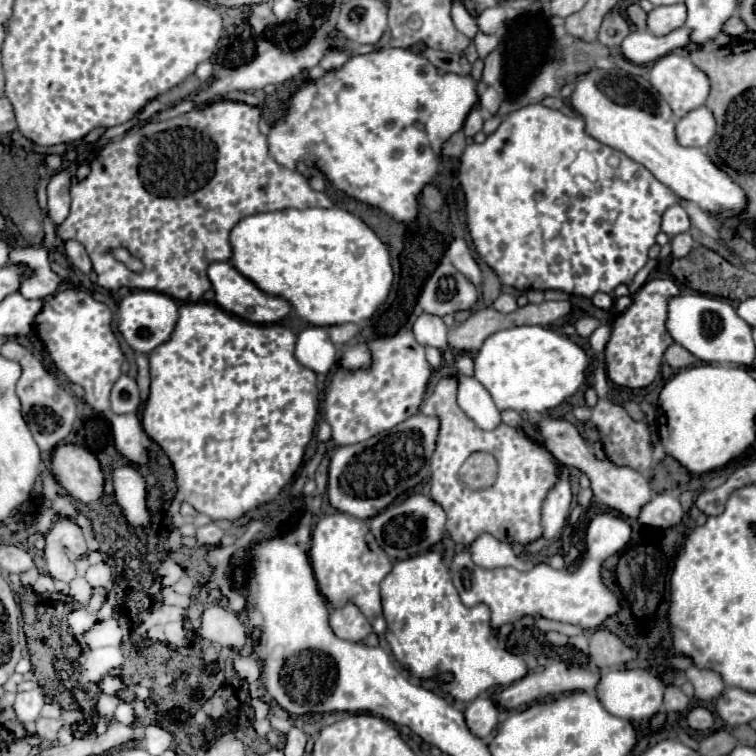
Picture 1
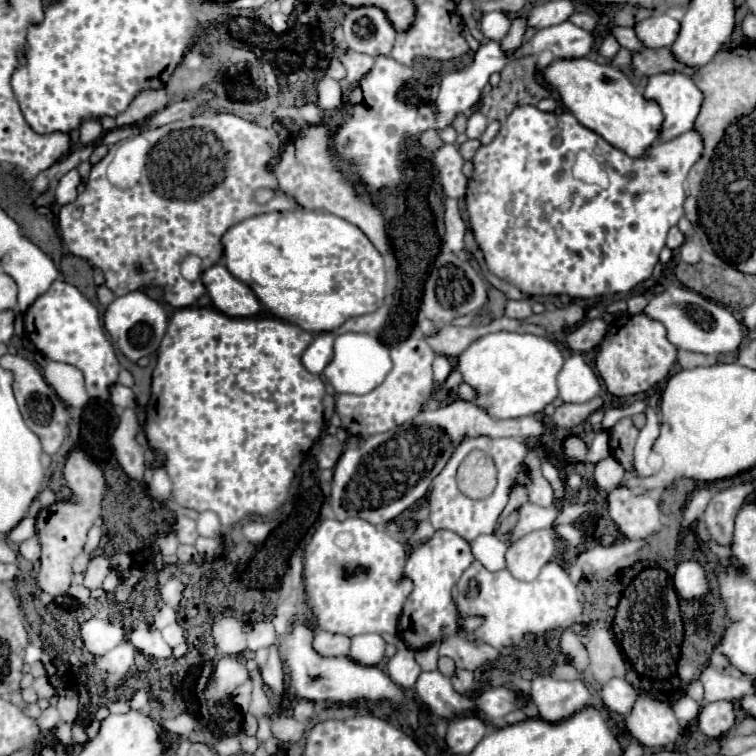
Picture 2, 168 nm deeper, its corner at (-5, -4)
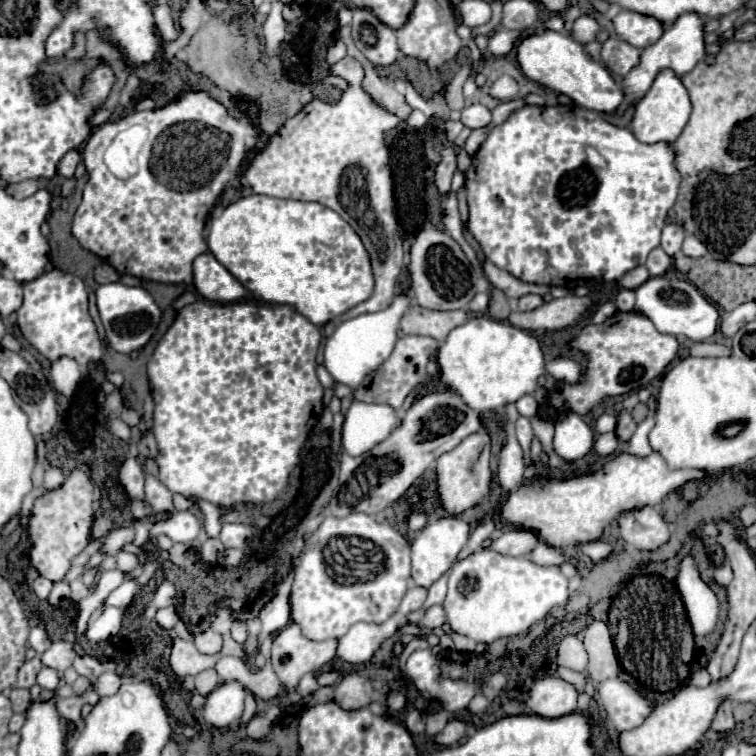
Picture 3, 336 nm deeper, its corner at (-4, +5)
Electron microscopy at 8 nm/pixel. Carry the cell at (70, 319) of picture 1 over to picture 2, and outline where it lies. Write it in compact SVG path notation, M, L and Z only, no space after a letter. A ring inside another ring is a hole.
M56 279L24 313L24 331L34 347L52 361L64 361L78 367L86 379L86 391L92 399L108 399L112 383L118 379L118 359L100 323L98 309L70 283Z

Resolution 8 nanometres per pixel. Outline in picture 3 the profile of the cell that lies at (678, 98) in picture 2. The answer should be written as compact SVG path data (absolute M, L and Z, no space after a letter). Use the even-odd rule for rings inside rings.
M663 70L657 74L649 92L637 102L637 110L633 116L633 134L637 140L645 144L655 144L661 140L675 142L675 138L685 128L689 114L691 114L691 100L689 100L687 88L683 86L677 74L673 74L671 70Z

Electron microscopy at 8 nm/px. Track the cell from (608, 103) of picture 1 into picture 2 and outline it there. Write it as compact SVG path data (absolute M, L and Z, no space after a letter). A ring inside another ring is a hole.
M588 57L580 59L552 59L540 71L542 79L552 85L564 107L580 121L584 127L602 135L614 147L626 151L632 157L644 155L646 147L650 147L660 133L660 125L664 121L660 107L654 101L646 101L634 83L618 69L610 65L600 65Z

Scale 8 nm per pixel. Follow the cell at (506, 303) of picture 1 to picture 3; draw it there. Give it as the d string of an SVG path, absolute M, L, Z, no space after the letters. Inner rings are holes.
M527 294L527 296L521 296L515 300L517 310L535 310L541 304L543 304L543 298L537 294Z

